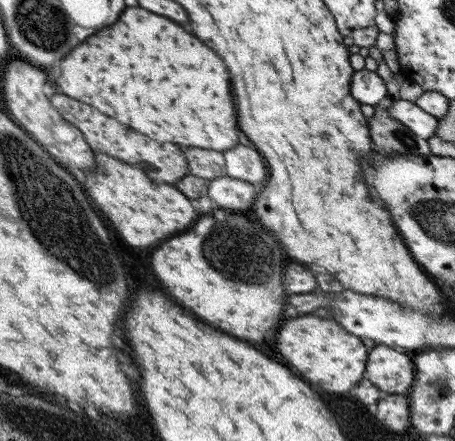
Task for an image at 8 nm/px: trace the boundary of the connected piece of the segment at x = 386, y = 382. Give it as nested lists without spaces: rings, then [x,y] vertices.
[[[373,346],[367,354],[365,374],[383,394],[407,394],[414,382],[412,356],[399,354],[388,346]]]

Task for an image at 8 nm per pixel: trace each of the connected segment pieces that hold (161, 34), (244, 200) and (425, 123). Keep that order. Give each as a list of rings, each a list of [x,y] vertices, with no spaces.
[[[125,8],[115,24],[77,44],[59,62],[59,78],[55,82],[61,94],[93,106],[101,114],[115,118],[157,142],[209,148],[215,152],[223,152],[237,144],[235,106],[231,100],[229,74],[221,58],[171,20],[143,8]]]
[[[223,176],[209,181],[206,196],[209,196],[218,208],[225,210],[243,210],[249,208],[251,202],[255,200],[258,187],[247,182]]]
[[[392,100],[385,110],[387,110],[387,114],[404,124],[419,138],[428,139],[436,131],[438,119],[426,114],[421,108],[407,100]]]

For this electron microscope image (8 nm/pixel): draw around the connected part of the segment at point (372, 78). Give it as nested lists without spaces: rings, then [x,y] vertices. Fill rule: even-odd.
[[[362,69],[354,72],[350,79],[349,94],[361,105],[371,107],[387,98],[385,83],[376,72]]]

